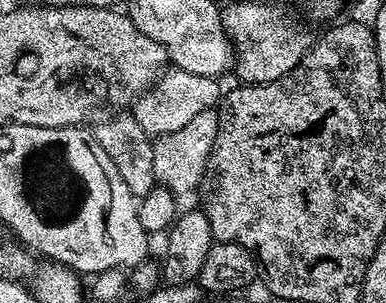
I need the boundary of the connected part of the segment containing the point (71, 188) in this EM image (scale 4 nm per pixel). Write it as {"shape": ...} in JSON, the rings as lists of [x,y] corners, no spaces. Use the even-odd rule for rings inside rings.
{"shape":[[[87,135],[87,142],[89,154],[97,160],[95,178],[93,176],[83,178],[83,162],[69,160],[65,142],[47,142],[47,144],[33,148],[23,158],[23,162],[21,162],[21,194],[25,196],[25,202],[31,208],[33,216],[41,224],[45,224],[47,228],[61,228],[61,226],[73,222],[77,216],[83,216],[83,208],[91,196],[91,188],[89,188],[87,180],[99,180],[99,168],[101,168],[103,180],[107,182],[107,202],[101,212],[103,234],[105,234],[107,248],[111,248],[111,252],[115,256],[115,246],[123,248],[125,244],[129,244],[129,230],[135,230],[135,218],[139,218],[137,213],[138,197],[133,196],[131,190],[127,190],[127,186],[119,178],[119,170],[115,170],[111,158],[107,158],[103,146],[99,146],[96,135]]]}

